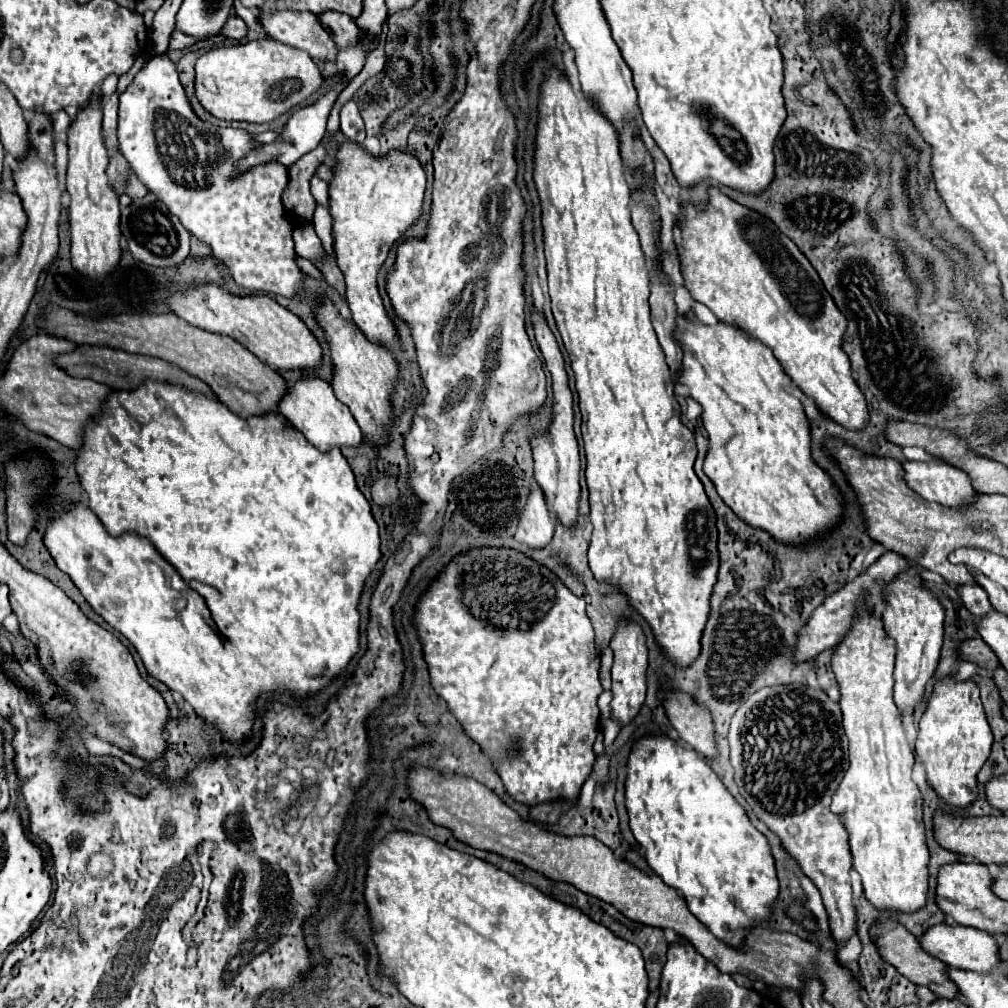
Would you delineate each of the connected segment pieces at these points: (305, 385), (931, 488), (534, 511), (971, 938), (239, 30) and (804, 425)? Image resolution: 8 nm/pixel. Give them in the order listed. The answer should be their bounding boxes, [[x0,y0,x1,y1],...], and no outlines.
[[278,377,362,451],[902,461,976,507],[516,483,554,547],[918,925,1000,973],[218,15,246,39],[674,309,844,545]]

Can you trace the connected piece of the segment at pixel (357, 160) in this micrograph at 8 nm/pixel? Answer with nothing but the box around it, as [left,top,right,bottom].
[328,141,426,347]

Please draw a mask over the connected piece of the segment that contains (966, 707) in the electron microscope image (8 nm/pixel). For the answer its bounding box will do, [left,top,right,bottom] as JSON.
[916,675,992,805]

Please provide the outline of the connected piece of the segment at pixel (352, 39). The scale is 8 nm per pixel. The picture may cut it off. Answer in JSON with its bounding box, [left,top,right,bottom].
[318,11,360,49]

